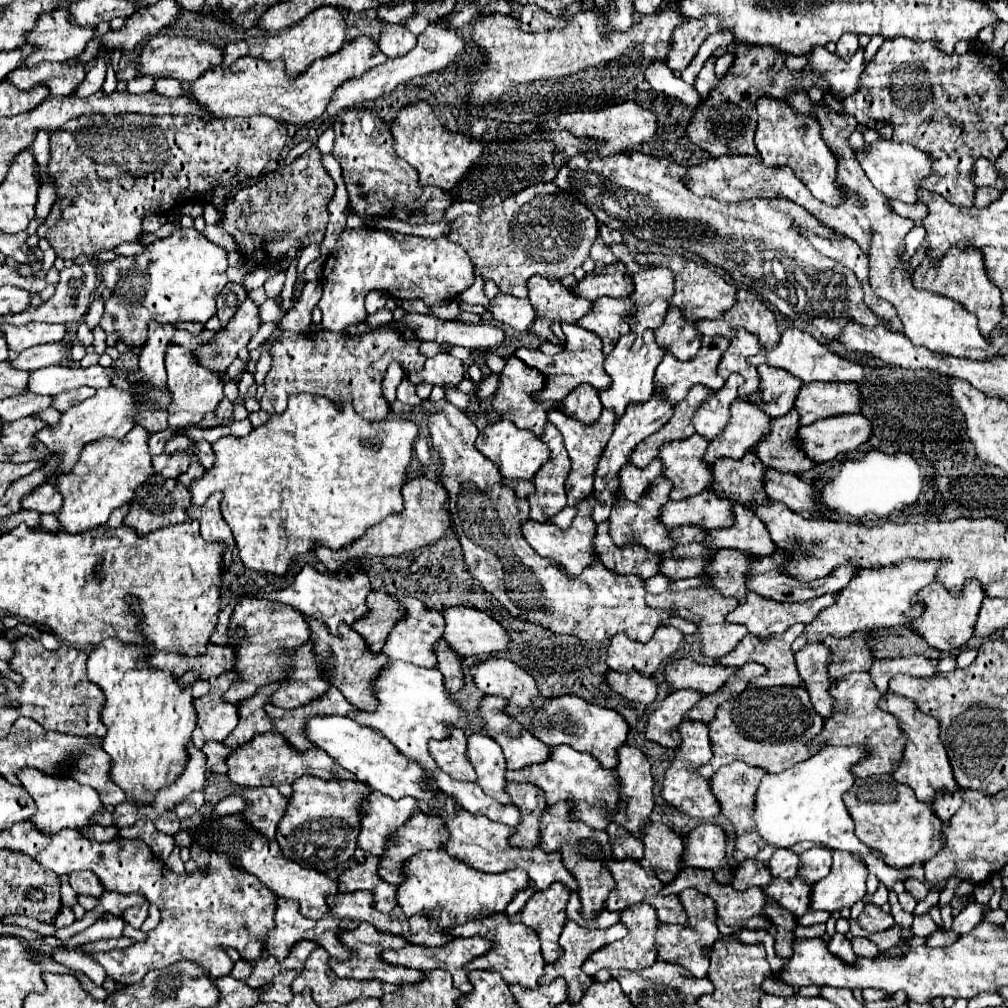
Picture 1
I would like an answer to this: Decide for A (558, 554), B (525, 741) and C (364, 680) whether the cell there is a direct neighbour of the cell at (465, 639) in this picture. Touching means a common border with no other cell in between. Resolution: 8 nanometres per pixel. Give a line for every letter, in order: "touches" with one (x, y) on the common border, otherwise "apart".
A: apart
B: apart
C: apart

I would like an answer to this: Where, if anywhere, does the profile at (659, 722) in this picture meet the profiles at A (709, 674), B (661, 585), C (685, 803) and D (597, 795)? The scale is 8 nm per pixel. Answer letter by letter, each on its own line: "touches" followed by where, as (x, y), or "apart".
A: touches (688, 688)
B: apart
C: touches (680, 734)
D: apart

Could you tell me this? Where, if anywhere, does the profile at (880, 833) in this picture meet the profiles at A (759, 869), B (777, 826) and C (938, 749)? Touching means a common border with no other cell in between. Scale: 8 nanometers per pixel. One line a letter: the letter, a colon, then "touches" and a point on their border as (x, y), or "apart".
A: apart
B: touches (853, 824)
C: touches (910, 789)

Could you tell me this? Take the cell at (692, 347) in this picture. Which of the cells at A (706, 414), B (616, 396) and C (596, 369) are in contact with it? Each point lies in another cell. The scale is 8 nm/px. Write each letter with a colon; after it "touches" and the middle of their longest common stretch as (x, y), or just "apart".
A: apart
B: touches (659, 344)
C: apart

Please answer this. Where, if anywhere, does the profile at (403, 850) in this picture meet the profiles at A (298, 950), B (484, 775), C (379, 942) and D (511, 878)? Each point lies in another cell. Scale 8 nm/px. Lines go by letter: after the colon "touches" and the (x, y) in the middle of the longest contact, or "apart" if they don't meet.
A: apart
B: apart
C: apart
D: touches (411, 857)

